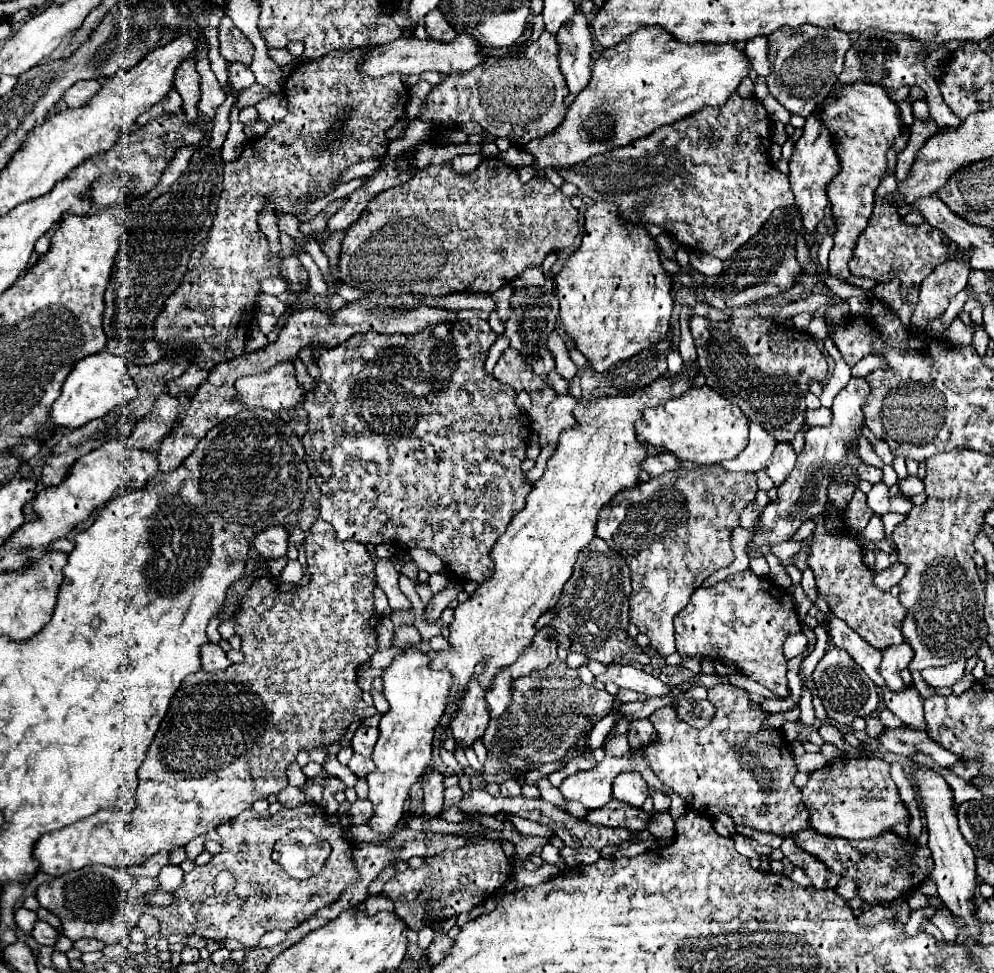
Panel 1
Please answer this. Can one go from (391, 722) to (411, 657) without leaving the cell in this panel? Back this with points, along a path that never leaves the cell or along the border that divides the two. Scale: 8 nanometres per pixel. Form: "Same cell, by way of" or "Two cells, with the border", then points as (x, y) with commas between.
Same cell, by way of (411, 693)

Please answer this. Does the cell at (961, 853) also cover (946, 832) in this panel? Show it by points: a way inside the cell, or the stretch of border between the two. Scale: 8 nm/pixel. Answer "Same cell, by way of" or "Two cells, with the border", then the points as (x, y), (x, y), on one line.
Same cell, by way of (947, 848)

